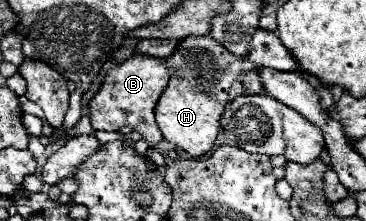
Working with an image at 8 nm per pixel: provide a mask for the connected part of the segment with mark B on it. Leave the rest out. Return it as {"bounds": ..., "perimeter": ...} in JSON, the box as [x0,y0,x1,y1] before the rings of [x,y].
{"bounds":[90,55,170,147],"perimeter":[[[150,55],[130,57],[128,61],[114,67],[106,75],[100,91],[90,101],[92,127],[102,131],[116,131],[122,125],[132,125],[136,131],[142,133],[142,139],[148,141],[150,147],[156,147],[162,139],[162,133],[154,119],[154,107],[160,95],[164,93],[164,89],[168,87],[168,81],[170,81],[170,69],[166,65],[166,59],[158,59]]]}

